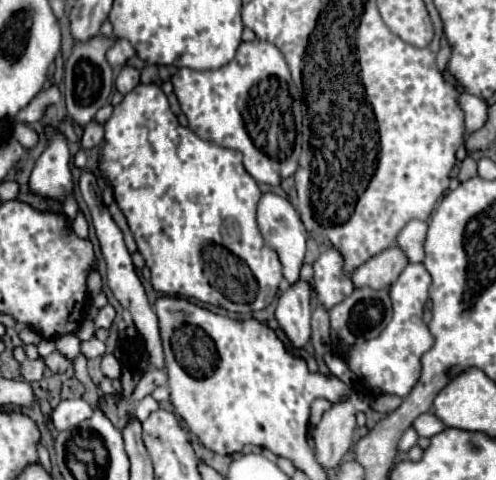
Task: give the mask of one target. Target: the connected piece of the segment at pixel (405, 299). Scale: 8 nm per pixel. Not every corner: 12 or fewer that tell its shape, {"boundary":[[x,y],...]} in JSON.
{"boundary":[[423,264],[391,284],[393,318],[379,336],[341,346],[373,394],[403,398],[434,344],[423,324]]}

